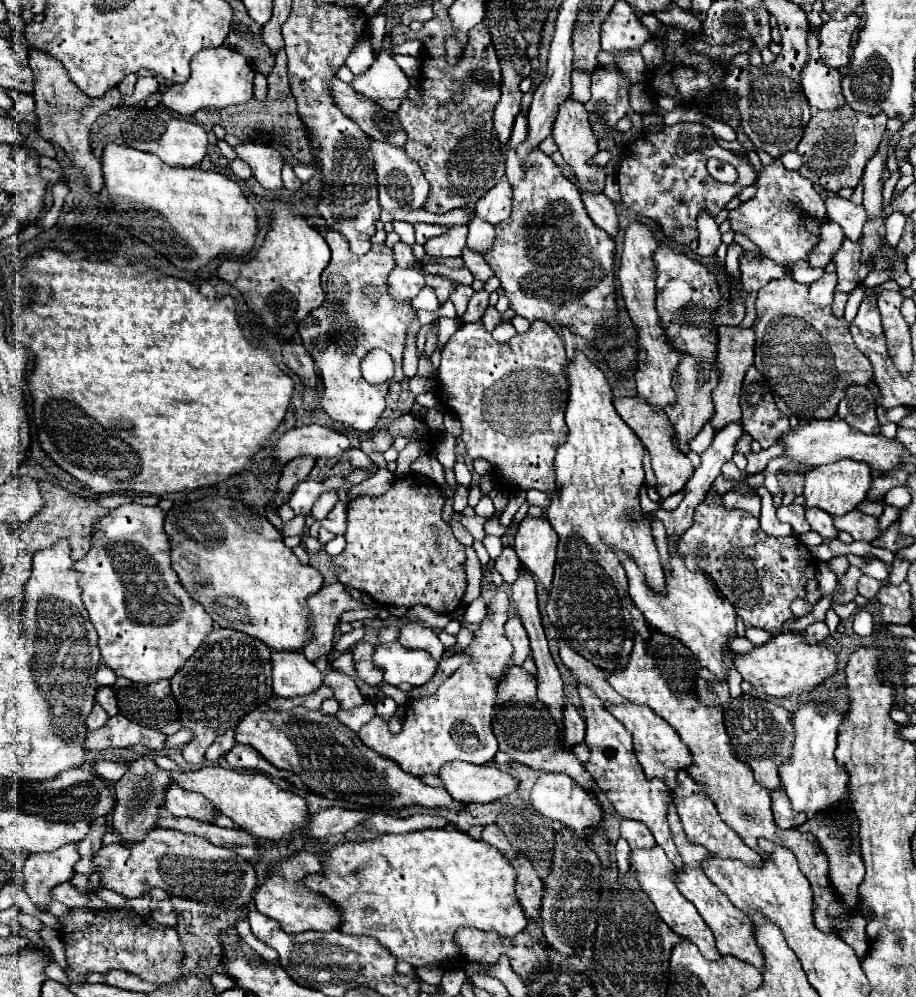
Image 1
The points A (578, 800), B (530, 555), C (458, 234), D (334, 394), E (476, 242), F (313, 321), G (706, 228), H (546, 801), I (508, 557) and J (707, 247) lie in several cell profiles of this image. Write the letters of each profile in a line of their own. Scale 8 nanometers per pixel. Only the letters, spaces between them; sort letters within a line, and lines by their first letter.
A H
B
C
D F
E
G J
I

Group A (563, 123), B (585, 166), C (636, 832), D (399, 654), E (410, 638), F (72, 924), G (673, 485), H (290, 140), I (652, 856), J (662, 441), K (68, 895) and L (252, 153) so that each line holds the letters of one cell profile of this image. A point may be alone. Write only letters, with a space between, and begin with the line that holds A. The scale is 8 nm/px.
A B
C
D
E
F
G J
H
I
K
L

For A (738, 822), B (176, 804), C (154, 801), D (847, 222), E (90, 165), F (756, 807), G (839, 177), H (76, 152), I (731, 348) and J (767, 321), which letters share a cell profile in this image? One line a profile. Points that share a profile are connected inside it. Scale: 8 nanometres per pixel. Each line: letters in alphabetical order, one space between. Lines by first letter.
A F
B
C
D
E H
G
I
J

